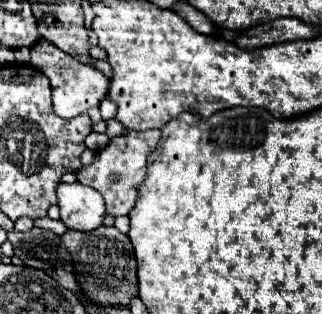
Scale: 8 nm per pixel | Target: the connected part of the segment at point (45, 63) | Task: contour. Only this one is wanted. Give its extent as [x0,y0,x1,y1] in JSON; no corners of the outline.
[31,40,111,118]

